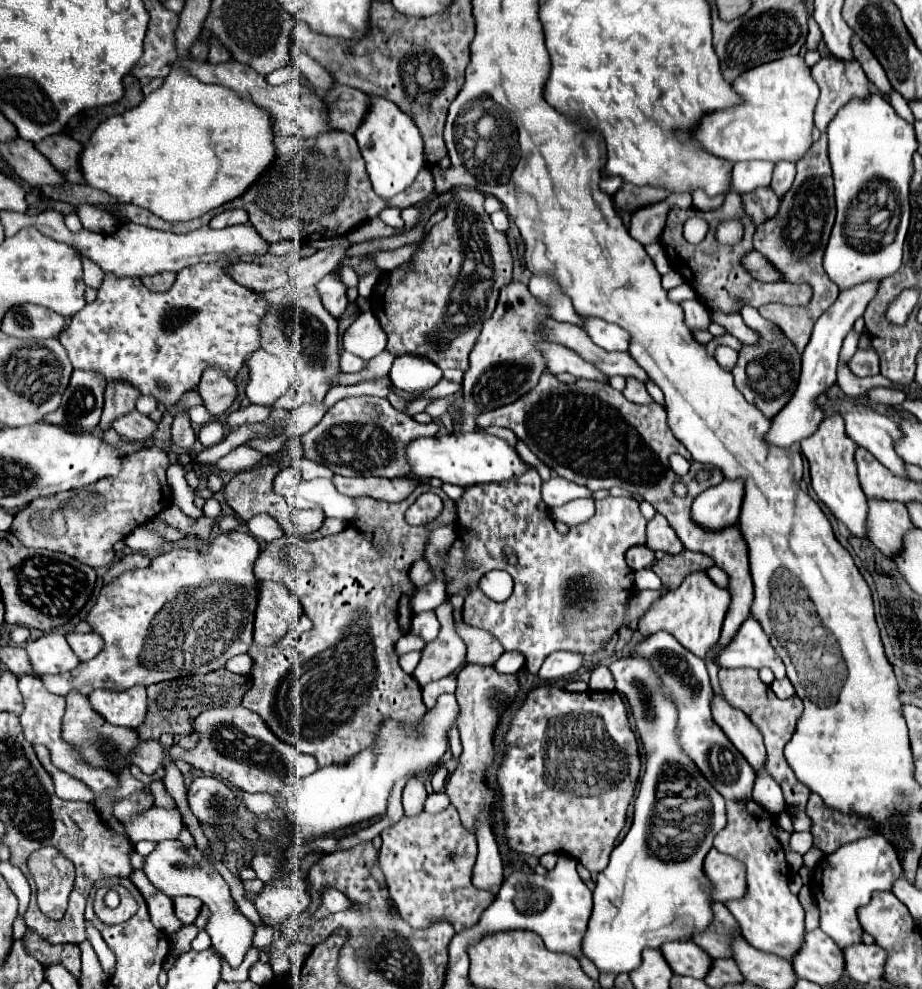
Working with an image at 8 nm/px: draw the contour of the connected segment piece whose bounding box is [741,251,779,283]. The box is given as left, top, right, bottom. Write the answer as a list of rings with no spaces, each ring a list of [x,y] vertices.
[[[751,251],[749,255],[743,257],[743,267],[749,271],[749,275],[757,281],[763,281],[763,283],[769,283],[769,281],[777,281],[779,275],[777,271],[773,271],[771,263],[757,251]]]

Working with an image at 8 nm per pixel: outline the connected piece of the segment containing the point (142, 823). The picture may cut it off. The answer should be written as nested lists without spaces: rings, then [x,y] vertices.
[[[153,807],[153,811],[145,811],[145,815],[137,815],[137,819],[133,819],[133,823],[123,823],[129,837],[137,843],[137,841],[165,841],[165,839],[177,839],[183,823],[181,823],[181,815],[177,815],[177,811],[165,811],[159,807]]]

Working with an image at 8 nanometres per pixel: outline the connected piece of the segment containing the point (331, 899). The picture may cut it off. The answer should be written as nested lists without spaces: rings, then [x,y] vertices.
[[[327,887],[325,891],[321,891],[319,907],[313,916],[321,919],[335,911],[345,911],[345,909],[349,909],[349,901],[345,899],[345,895],[341,891],[335,891],[335,887]]]

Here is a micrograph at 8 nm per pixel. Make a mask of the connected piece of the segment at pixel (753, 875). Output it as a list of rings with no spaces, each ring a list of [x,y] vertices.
[[[727,801],[727,827],[723,831],[719,831],[715,835],[715,849],[735,857],[737,861],[741,861],[745,865],[745,879],[747,879],[747,893],[741,899],[733,899],[727,901],[725,907],[733,913],[733,917],[737,919],[739,927],[741,927],[741,935],[759,951],[765,953],[773,953],[779,955],[783,959],[791,959],[797,949],[803,943],[803,907],[797,899],[797,895],[793,895],[789,891],[789,867],[785,858],[785,853],[781,849],[779,839],[773,835],[773,827],[777,825],[777,815],[767,811],[763,805],[755,803],[755,801]]]

